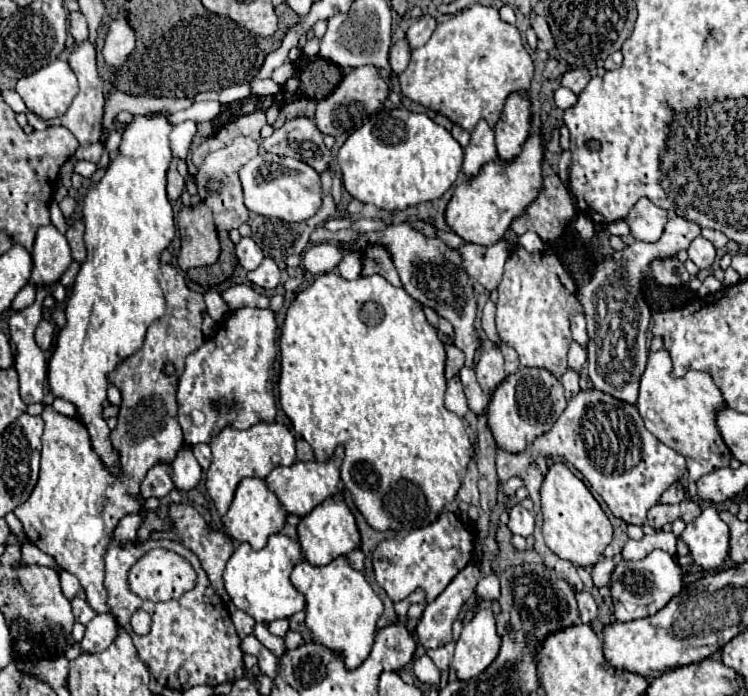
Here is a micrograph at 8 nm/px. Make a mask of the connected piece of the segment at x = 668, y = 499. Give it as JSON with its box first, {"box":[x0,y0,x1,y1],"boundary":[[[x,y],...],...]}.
{"box":[662,483,686,503],"boundary":[[[674,483],[664,495],[662,495],[662,503],[680,503],[682,499],[686,497],[686,491],[684,491],[684,487],[682,487],[682,483]]]}

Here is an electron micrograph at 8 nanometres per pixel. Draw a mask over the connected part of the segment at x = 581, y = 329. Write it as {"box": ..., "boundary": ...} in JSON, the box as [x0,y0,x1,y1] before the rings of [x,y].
{"box":[570,313,586,347],"boundary":[[[582,313],[570,315],[570,329],[572,329],[574,341],[578,341],[582,347],[586,347],[586,321],[584,321]]]}

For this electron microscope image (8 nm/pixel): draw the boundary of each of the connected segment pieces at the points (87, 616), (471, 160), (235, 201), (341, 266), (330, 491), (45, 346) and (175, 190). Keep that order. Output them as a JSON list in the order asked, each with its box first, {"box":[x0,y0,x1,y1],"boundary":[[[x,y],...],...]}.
[{"box":[71,597,96,625],"boundary":[[[74,597],[71,601],[71,606],[73,615],[76,617],[76,623],[86,625],[86,621],[90,621],[96,615],[82,597]]]},{"box":[462,119,496,177],"boundary":[[[480,119],[478,125],[474,127],[472,135],[470,135],[470,143],[464,149],[464,165],[462,171],[470,177],[478,175],[478,171],[482,169],[484,163],[496,159],[496,141],[494,141],[494,129]]]},{"box":[196,137,258,231],"boundary":[[[236,137],[228,147],[210,153],[204,163],[198,169],[196,175],[196,185],[198,185],[198,197],[208,203],[208,207],[214,213],[214,225],[218,231],[230,231],[240,227],[242,223],[246,223],[250,219],[250,211],[246,209],[246,205],[242,203],[242,187],[240,187],[240,179],[238,179],[238,171],[242,165],[246,165],[252,157],[258,155],[258,141],[248,139],[248,137]]]},{"box":[338,253,362,279],"boundary":[[[346,253],[338,263],[338,273],[346,279],[358,279],[362,273],[362,255],[360,253]]]},{"box":[266,457,340,515],"boundary":[[[332,457],[324,463],[320,461],[296,461],[290,467],[274,467],[272,473],[266,477],[268,487],[278,495],[284,509],[292,515],[308,515],[314,507],[318,507],[322,501],[332,497],[338,491],[340,483],[340,459]]]},{"box":[36,319,54,351],"boundary":[[[42,319],[38,323],[38,329],[36,329],[36,345],[42,349],[42,351],[48,351],[54,343],[54,325],[46,319]]]},{"box":[168,167,184,201],"boundary":[[[172,167],[170,171],[168,171],[168,199],[170,201],[176,201],[176,199],[180,199],[180,195],[182,195],[182,189],[184,189],[184,177],[176,171],[176,167]]]}]

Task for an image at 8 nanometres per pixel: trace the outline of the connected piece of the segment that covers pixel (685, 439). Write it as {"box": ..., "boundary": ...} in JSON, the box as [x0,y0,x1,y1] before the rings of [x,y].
{"box":[636,349,732,499],"boundary":[[[666,349],[648,353],[648,365],[642,373],[636,407],[640,411],[640,417],[644,419],[646,429],[686,459],[689,475],[687,491],[692,499],[697,496],[694,481],[698,481],[698,477],[706,473],[712,473],[714,469],[726,467],[732,459],[730,449],[724,445],[718,427],[714,425],[714,413],[722,407],[722,403],[722,393],[708,373],[688,371],[684,377],[674,377],[672,359]]]}

